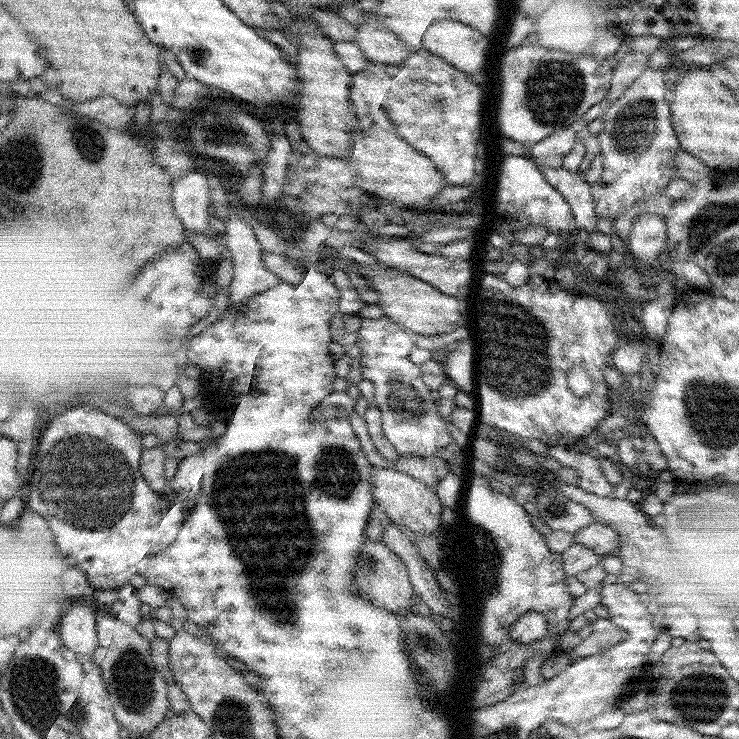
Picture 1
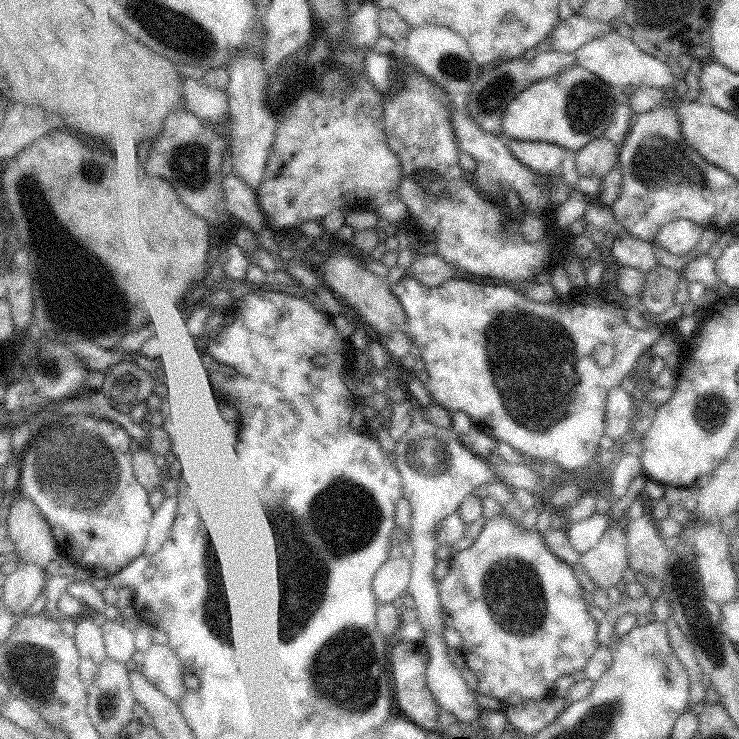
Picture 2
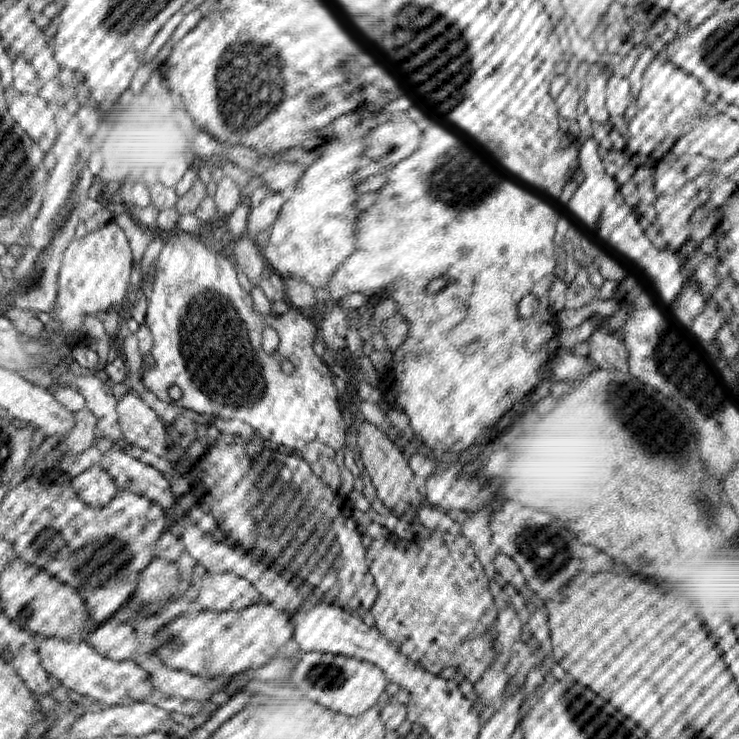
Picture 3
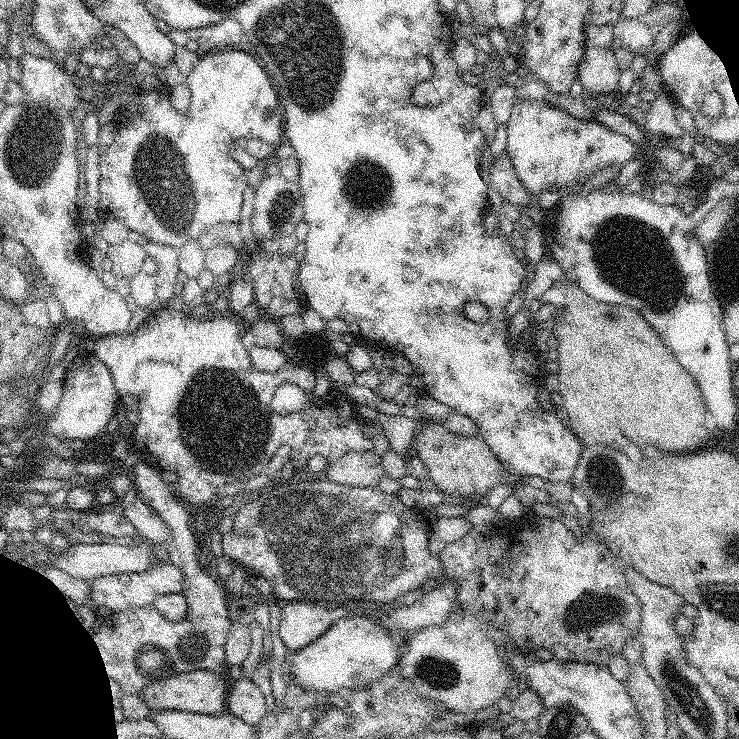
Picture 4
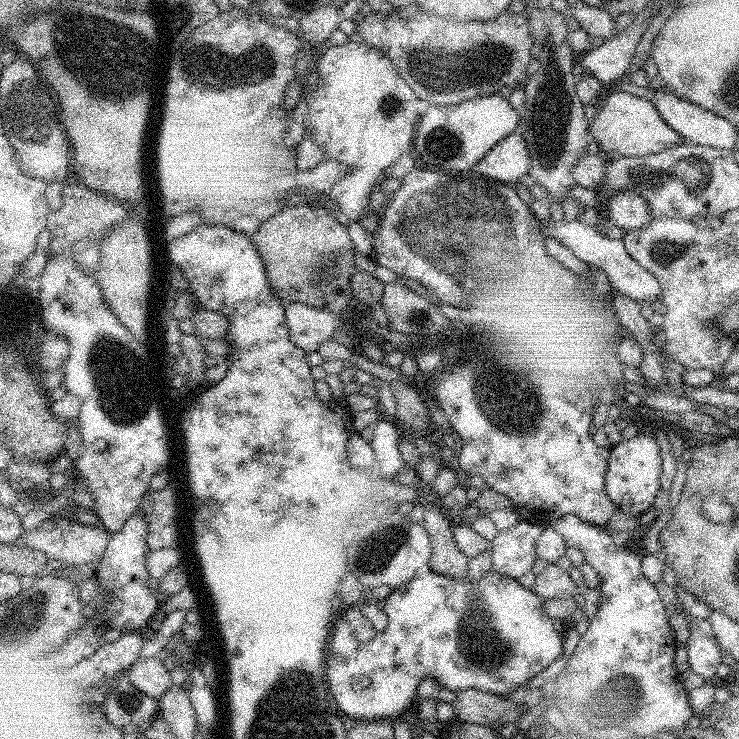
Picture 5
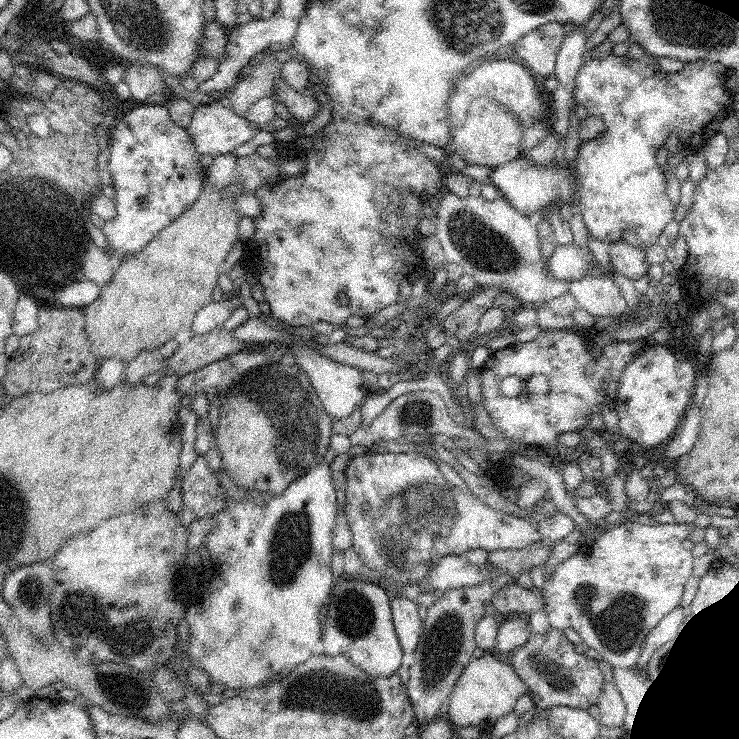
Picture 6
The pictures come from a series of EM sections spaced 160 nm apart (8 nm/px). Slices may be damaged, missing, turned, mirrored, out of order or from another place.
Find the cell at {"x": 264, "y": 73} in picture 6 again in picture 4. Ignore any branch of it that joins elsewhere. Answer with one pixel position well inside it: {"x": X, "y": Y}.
{"x": 503, "y": 179}

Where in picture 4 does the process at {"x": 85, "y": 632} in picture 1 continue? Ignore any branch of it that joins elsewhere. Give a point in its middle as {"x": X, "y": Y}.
{"x": 509, "y": 11}

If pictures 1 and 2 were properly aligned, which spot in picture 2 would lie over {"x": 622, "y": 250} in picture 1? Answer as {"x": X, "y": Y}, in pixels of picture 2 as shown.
{"x": 656, "y": 260}

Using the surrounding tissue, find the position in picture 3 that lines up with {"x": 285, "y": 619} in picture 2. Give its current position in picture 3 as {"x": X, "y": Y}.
{"x": 488, "y": 129}

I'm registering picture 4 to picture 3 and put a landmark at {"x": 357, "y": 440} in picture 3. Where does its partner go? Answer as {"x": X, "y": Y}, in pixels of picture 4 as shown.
{"x": 402, "y": 442}

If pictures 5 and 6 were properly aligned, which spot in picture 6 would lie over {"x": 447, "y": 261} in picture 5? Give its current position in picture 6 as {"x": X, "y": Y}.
{"x": 388, "y": 492}

